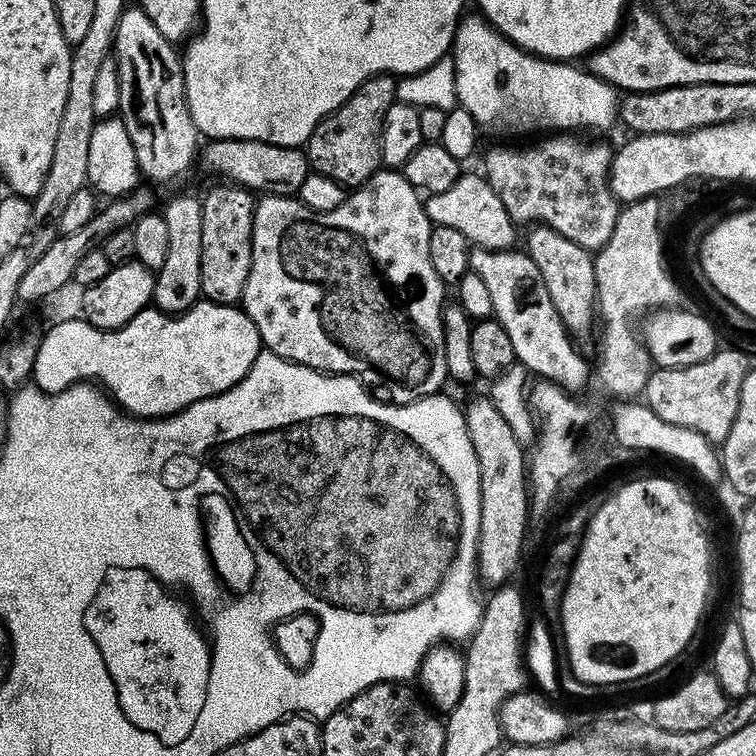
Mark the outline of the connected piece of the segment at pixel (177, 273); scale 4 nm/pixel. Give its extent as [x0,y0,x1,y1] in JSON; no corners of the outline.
[152,196,202,314]

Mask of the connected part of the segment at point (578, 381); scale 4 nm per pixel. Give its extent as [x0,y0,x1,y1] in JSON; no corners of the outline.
[469,247,588,394]

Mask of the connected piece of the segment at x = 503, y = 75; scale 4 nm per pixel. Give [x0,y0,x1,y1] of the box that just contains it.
[450,15,618,138]

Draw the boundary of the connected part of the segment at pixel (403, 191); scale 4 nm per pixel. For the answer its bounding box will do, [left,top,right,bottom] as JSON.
[243,170,449,404]

